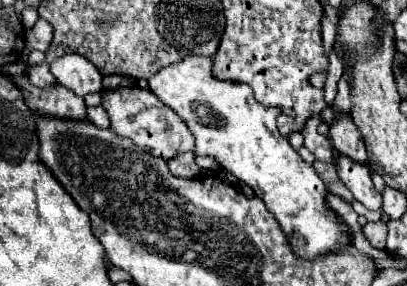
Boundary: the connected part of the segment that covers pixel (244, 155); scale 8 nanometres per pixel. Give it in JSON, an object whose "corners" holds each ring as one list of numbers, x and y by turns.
{"corners":[[186,56,182,62,160,68,148,78,148,86,186,122,196,138,196,156,214,158,264,200,290,236,290,246,296,248,296,254,316,258,348,244,346,226,336,220,336,214,324,202,324,182,314,166,306,164,290,146,288,138,278,134,276,118,280,112,258,104,248,84,214,78,210,56]]}

